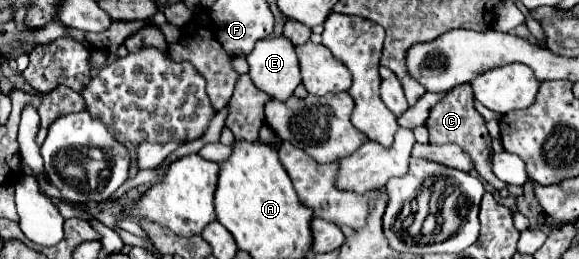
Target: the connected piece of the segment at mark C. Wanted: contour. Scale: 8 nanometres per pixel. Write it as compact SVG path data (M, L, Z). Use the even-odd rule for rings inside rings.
M457 85L455 89L451 89L429 113L429 119L425 123L425 127L429 129L429 143L435 145L445 145L445 143L455 143L459 145L473 161L475 171L479 173L481 179L485 179L489 185L493 185L497 191L505 187L503 181L499 181L493 171L491 171L491 135L485 127L485 119L481 117L481 113L475 109L475 99L473 99L473 91L469 89L469 85Z

